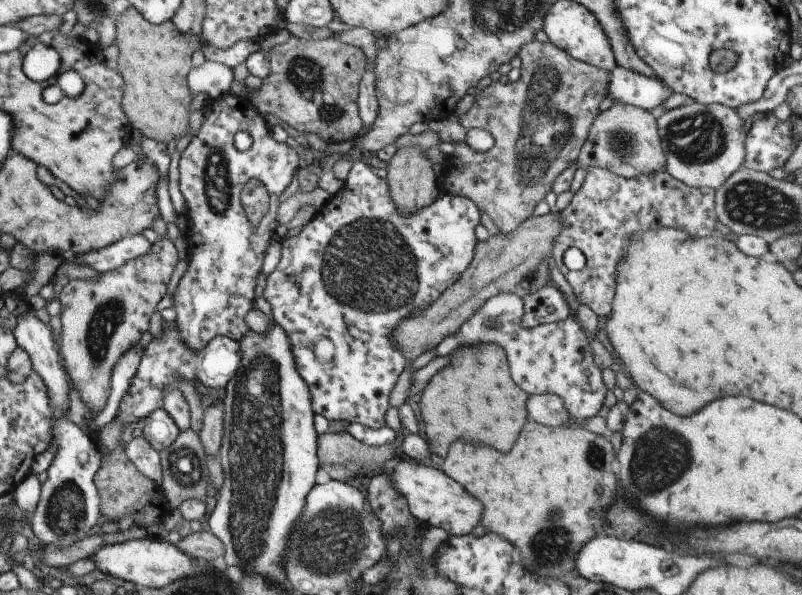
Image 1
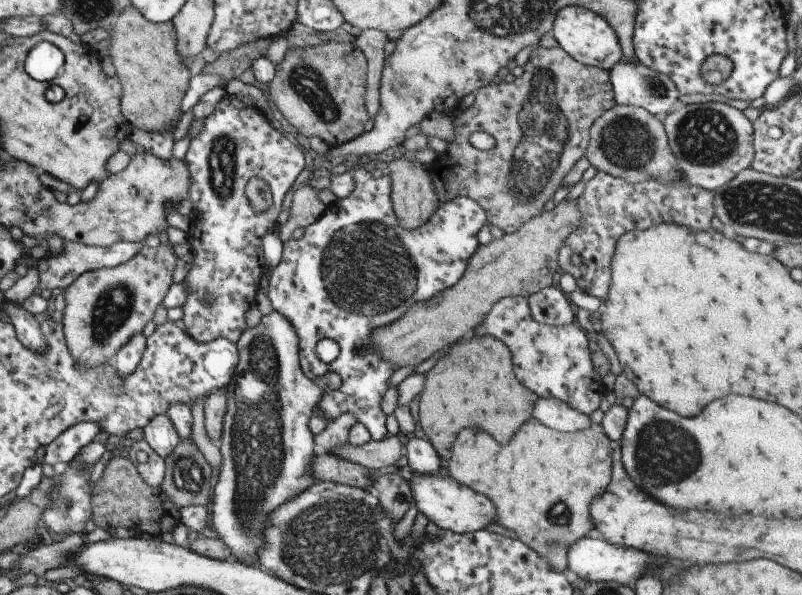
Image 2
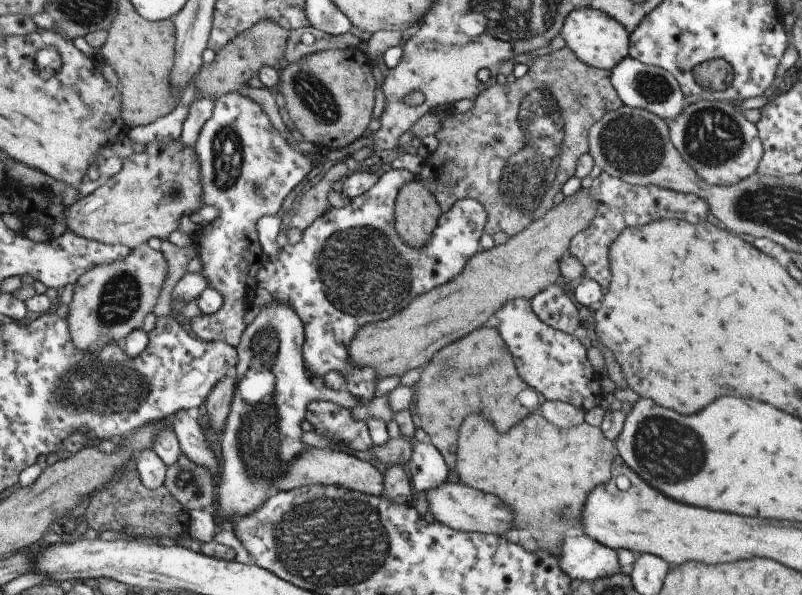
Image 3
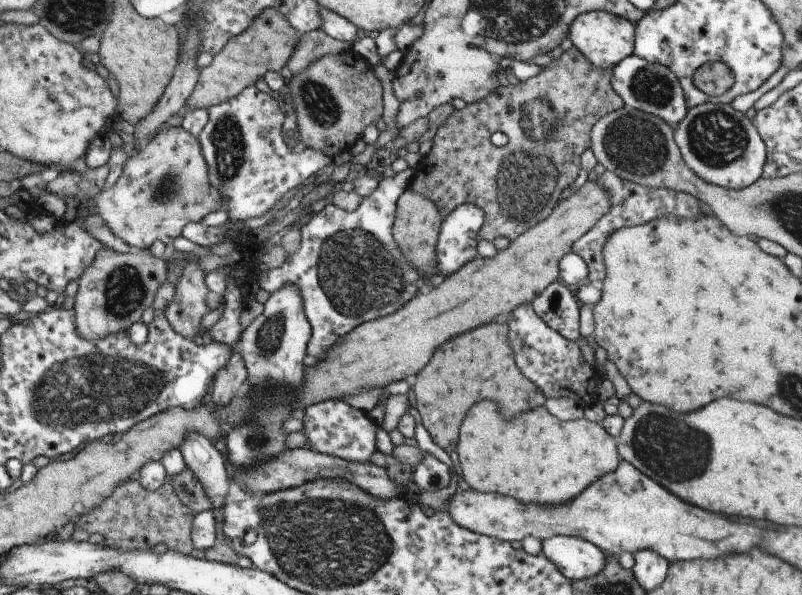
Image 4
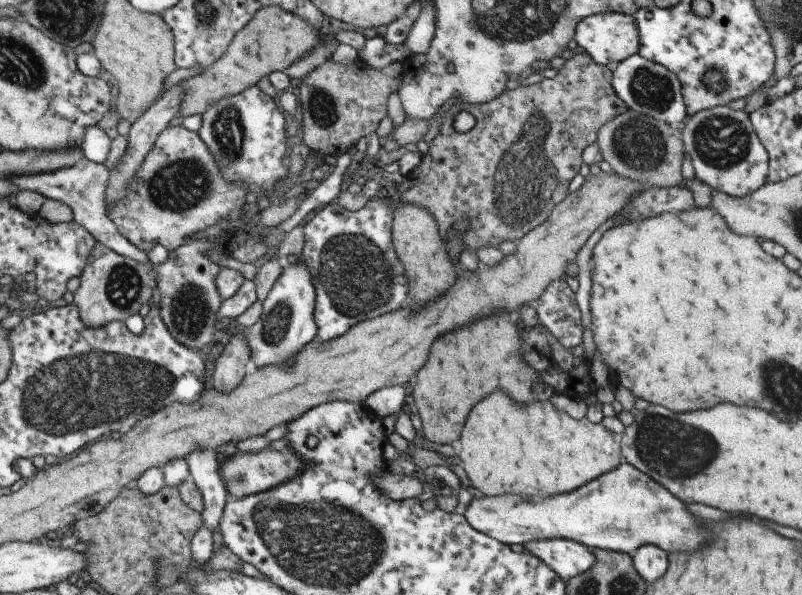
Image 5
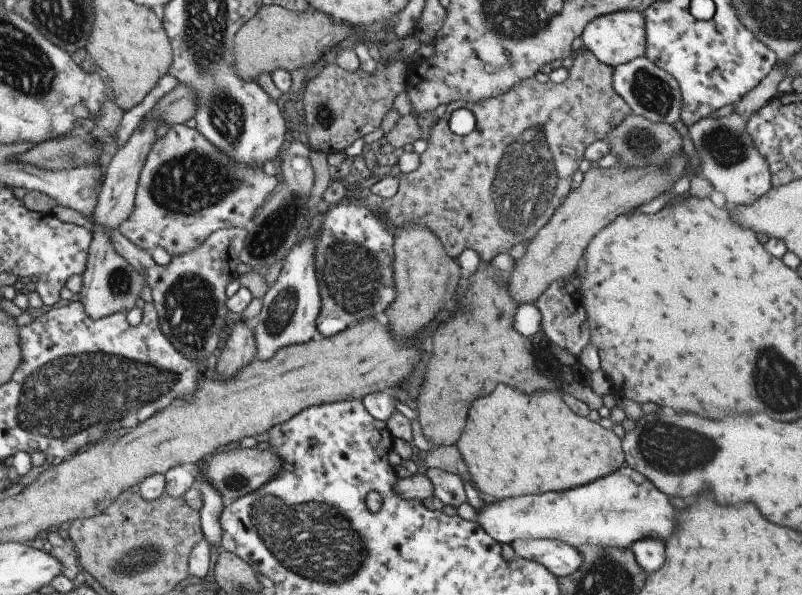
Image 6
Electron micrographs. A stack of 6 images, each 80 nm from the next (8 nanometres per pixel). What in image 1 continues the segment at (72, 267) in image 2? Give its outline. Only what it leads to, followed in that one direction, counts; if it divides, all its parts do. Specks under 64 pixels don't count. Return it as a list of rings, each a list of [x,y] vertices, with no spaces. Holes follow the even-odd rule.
[[[131,234],[115,240],[115,242],[104,248],[87,252],[83,256],[75,256],[74,258],[81,264],[85,262],[95,272],[109,272],[119,268],[129,260],[147,254],[151,245],[141,234]]]

